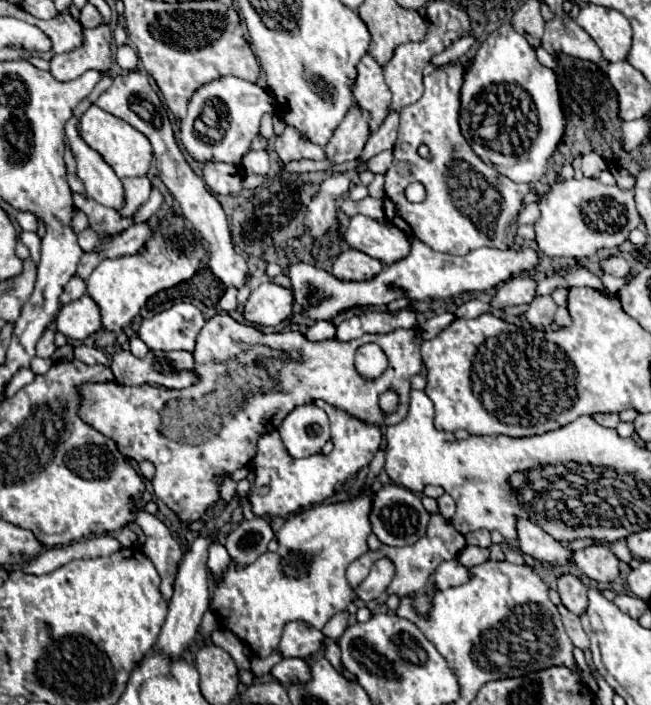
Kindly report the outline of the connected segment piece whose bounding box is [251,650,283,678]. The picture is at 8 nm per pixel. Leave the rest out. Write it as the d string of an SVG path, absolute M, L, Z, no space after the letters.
M275 650L275 652L273 652L271 656L267 656L267 658L257 658L257 656L253 656L253 658L251 658L251 670L253 670L255 678L263 678L265 672L269 672L271 666L275 666L281 658L283 658L283 656L281 656L279 650Z

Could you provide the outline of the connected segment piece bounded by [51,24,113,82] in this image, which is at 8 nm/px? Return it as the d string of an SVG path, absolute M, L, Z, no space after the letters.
M101 24L99 28L83 28L83 44L67 54L55 54L51 58L51 74L59 82L79 78L89 68L106 71L111 68L111 28Z

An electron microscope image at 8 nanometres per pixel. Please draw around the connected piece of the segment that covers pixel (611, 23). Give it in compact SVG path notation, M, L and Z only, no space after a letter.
M585 4L579 10L575 22L593 38L607 62L625 60L631 48L631 24L629 20L611 8Z

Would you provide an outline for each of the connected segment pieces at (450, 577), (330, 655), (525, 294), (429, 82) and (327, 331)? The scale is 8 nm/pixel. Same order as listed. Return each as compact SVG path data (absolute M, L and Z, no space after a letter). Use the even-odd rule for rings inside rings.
M447 560L443 564L439 564L439 568L433 574L433 588L435 590L447 590L453 586L461 586L463 582L467 582L469 574L467 568L461 566L457 560Z
M335 642L325 648L325 658L327 658L337 670L341 670L341 650L339 650L339 646L337 646Z
M517 274L511 280L497 286L497 294L491 300L493 308L505 308L505 306L519 306L529 304L535 298L537 282L527 274Z
M445 64L443 68L425 76L425 94L419 102L403 108L401 112L399 134L393 148L395 158L385 180L387 220L405 234L415 234L415 238L433 250L455 256L467 254L469 250L481 246L499 250L513 248L519 228L517 216L521 212L523 198L531 192L529 184L517 184L505 176L499 176L469 150L469 144L459 130L459 82L463 80L463 74L465 68L459 64ZM423 142L431 146L431 162L423 162L423 158L417 154L417 146ZM455 162L467 162L469 168L461 168L459 172ZM411 182L421 182L427 188L427 198L419 204L405 198L405 186ZM489 186L495 188L501 200L493 200L493 196L485 192ZM473 190L481 190L481 200L473 198Z
M315 322L315 324L309 326L305 338L311 340L311 342L331 340L331 338L335 338L335 326L331 322Z

